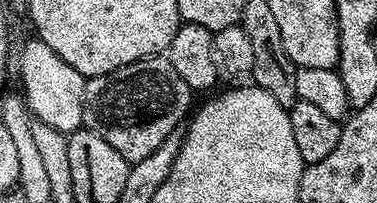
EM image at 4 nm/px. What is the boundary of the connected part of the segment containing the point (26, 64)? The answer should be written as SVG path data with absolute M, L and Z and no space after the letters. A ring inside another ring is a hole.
M31 38L23 48L19 62L22 95L32 115L58 132L70 134L83 125L86 77L69 66L59 54L49 49L43 40Z

